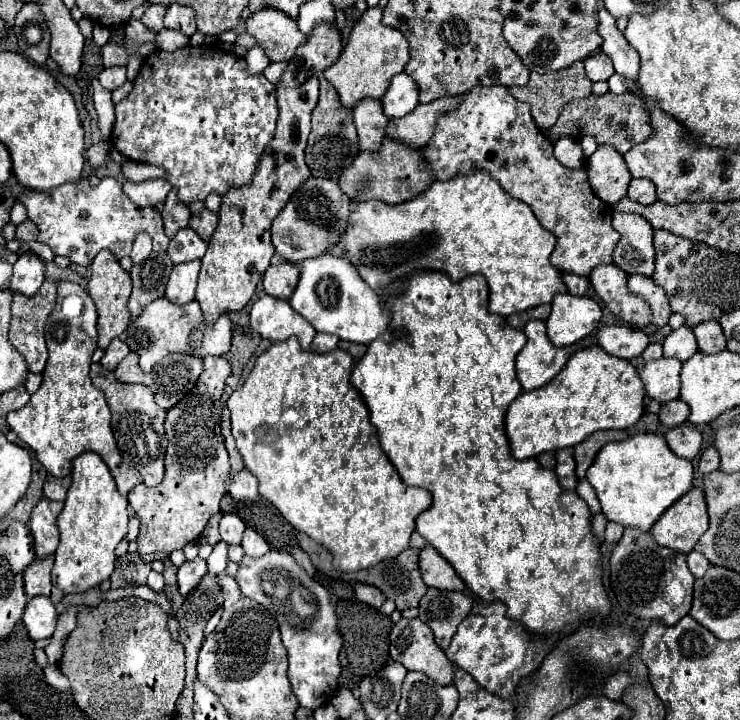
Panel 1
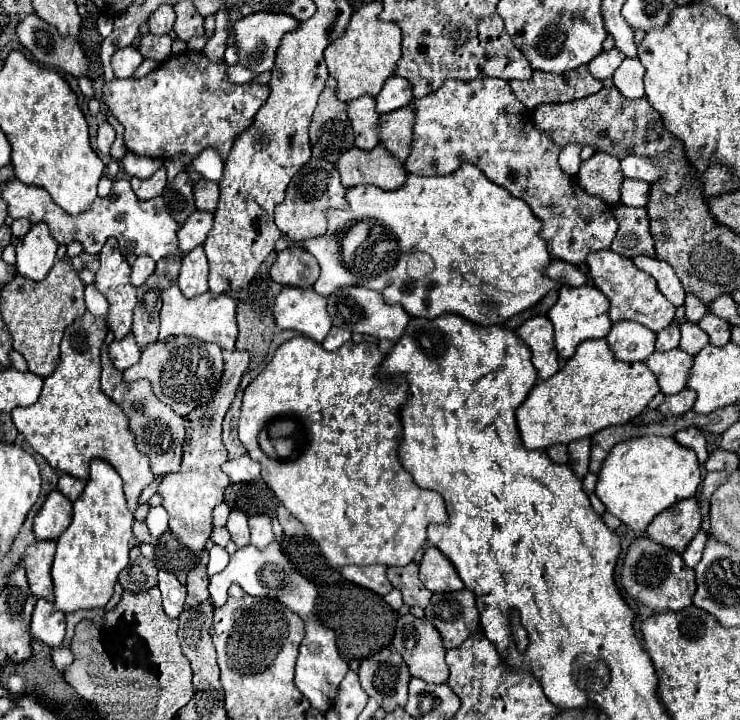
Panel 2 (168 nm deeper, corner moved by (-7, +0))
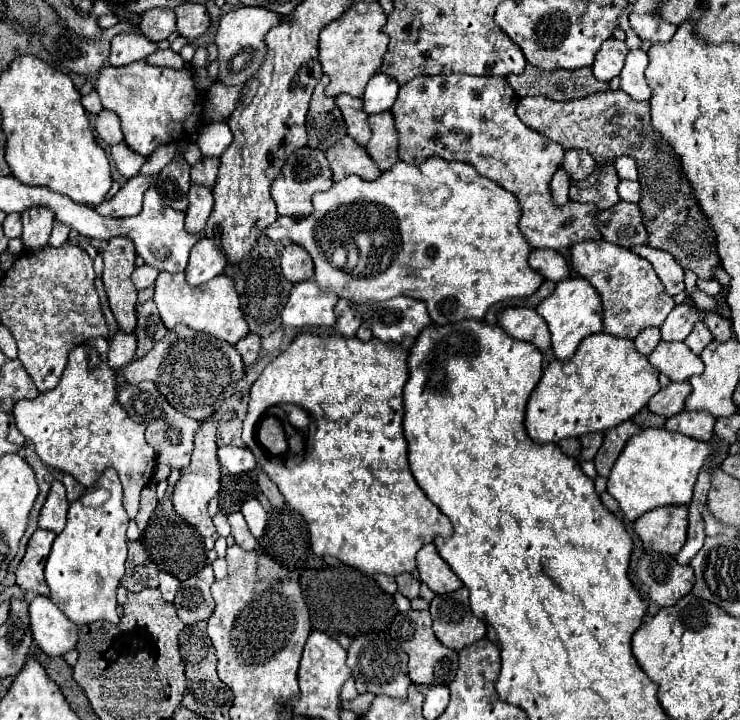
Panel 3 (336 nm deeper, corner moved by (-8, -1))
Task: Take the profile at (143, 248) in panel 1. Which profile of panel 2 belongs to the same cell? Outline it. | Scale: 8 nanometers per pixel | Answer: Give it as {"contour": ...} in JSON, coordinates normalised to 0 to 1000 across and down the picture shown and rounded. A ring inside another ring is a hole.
{"contour":[[[188,356],[180,367],[180,378],[177,378],[177,392],[180,397],[191,397],[199,383],[209,375],[209,361],[204,356]]]}

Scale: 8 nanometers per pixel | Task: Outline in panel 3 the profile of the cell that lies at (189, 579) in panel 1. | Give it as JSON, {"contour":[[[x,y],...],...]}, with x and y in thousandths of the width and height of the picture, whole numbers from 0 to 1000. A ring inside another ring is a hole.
{"contour":[[[278,785],[270,796],[254,801],[243,810],[243,821],[238,824],[235,840],[238,851],[249,865],[278,863],[289,849],[289,832],[284,826],[284,813],[289,810],[286,788]]]}

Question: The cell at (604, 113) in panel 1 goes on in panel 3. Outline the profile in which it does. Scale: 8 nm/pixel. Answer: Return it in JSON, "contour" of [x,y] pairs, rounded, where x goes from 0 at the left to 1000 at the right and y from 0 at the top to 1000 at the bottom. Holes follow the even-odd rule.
{"contour":[[[841,124],[814,126],[762,143],[714,132],[703,138],[697,157],[714,176],[757,199],[762,207],[792,207],[808,229],[835,218],[854,218],[868,257],[868,276],[862,285],[876,321],[876,340],[905,349],[924,374],[935,374],[946,388],[965,385],[962,374],[973,368],[965,321],[938,276],[919,221],[878,171],[878,140],[857,140]]]}

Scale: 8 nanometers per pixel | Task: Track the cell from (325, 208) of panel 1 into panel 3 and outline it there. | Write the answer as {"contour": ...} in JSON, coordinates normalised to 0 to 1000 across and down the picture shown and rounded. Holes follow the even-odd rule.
{"contour":[[[416,201],[405,204],[405,210],[397,210],[389,215],[378,243],[368,251],[368,274],[376,285],[376,299],[392,299],[392,301],[414,301],[422,296],[422,271],[427,265],[443,265],[449,260],[449,238],[443,232],[443,221],[435,210],[427,210]]]}

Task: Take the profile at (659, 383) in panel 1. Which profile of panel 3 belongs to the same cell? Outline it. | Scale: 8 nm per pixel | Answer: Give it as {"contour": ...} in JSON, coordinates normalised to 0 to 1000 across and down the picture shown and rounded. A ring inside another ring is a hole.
{"contour":[[[916,474],[889,476],[886,485],[876,493],[876,499],[881,510],[903,521],[905,529],[930,529],[935,521],[946,521],[951,515],[949,499]]]}

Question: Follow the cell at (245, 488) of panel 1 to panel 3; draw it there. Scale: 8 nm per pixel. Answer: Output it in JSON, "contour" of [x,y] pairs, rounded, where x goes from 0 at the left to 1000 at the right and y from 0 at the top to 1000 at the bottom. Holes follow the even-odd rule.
{"contour":[[[303,618],[295,624],[295,638],[311,660],[341,654],[346,649],[346,638],[343,638],[341,626],[335,626],[332,621],[327,624],[327,621],[316,621],[316,618]]]}

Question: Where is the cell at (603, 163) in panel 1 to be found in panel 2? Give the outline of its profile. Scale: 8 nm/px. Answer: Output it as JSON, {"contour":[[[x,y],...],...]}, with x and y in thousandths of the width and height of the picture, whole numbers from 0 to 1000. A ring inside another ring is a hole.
{"contour":[[[804,211],[785,228],[780,250],[793,269],[809,272],[823,286],[831,286],[836,281],[836,264],[845,247],[836,236],[836,219],[818,211]]]}

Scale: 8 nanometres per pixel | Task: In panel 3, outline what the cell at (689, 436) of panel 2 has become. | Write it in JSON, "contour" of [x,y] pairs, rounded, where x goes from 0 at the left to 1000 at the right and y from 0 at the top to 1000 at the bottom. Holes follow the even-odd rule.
{"contour":[[[922,571],[900,585],[900,596],[930,604],[935,610],[959,613],[965,604],[965,588],[968,588],[965,576],[946,574],[946,571]]]}

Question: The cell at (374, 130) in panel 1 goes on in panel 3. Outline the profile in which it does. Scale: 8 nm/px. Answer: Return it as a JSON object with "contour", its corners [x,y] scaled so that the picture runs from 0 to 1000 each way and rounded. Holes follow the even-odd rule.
{"contour":[[[457,132],[454,146],[462,154],[470,188],[484,201],[492,204],[497,199],[497,193],[500,193],[500,174],[497,174],[497,160],[489,151],[489,138],[481,138],[476,132]]]}

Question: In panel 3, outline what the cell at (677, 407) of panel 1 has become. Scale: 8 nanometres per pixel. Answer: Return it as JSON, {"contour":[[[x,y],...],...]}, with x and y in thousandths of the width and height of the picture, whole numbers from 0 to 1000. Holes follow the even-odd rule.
{"contour":[[[930,529],[922,532],[905,532],[903,538],[892,540],[878,557],[876,557],[876,568],[886,576],[895,579],[908,579],[919,571],[924,571],[924,557],[932,549],[935,538]]]}

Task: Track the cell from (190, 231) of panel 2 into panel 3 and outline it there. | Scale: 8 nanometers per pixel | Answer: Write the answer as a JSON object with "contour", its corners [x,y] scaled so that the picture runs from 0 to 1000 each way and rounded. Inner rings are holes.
{"contour":[[[257,257],[254,265],[254,290],[251,290],[251,318],[257,324],[268,324],[278,315],[278,304],[289,288],[286,276],[286,263],[276,257]]]}

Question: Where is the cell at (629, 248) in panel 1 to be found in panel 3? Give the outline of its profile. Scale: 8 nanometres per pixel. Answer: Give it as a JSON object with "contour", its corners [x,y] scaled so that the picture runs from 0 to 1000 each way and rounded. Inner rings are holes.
{"contour":[[[835,279],[832,288],[811,296],[805,315],[811,315],[811,324],[819,335],[846,346],[876,338],[876,324],[868,313],[868,296],[859,282]]]}

